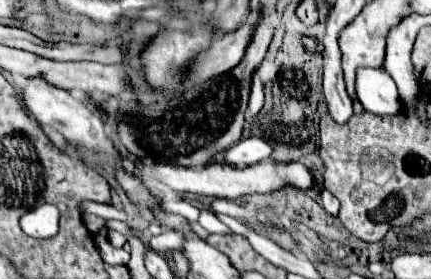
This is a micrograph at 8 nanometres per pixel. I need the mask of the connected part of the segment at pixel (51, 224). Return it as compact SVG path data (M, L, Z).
M42 204L21 218L21 228L25 234L33 238L51 238L58 232L59 216L59 210L55 205Z

